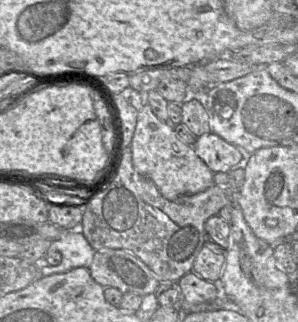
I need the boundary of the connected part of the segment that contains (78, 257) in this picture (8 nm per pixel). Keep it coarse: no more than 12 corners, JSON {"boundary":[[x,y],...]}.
{"boundary":[[77,230],[52,241],[47,254],[60,264],[38,261],[43,276],[89,268],[96,252]]}

